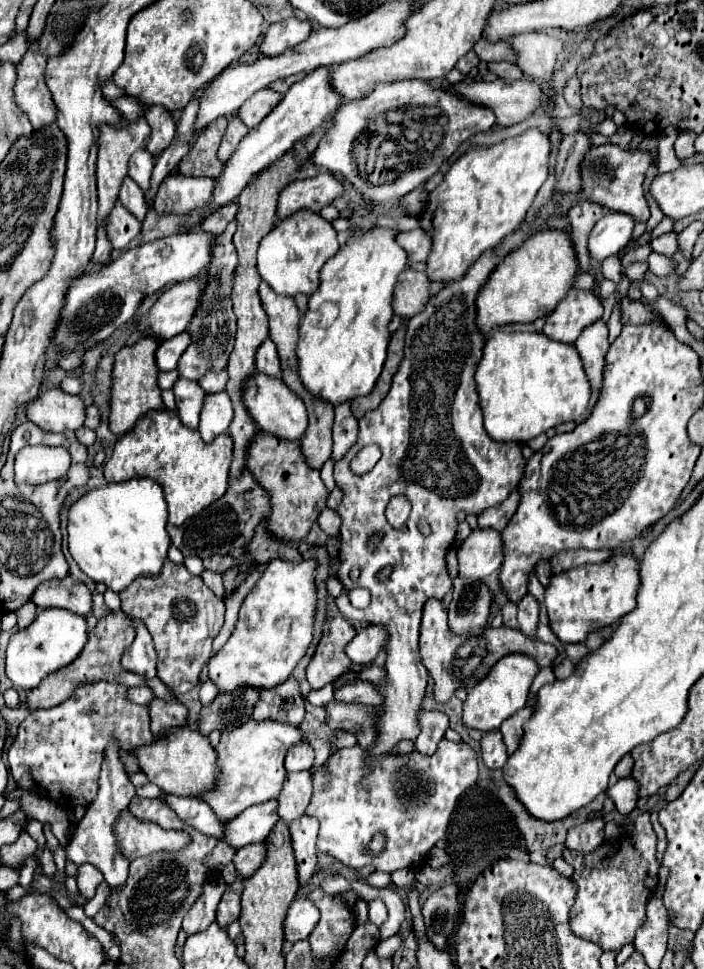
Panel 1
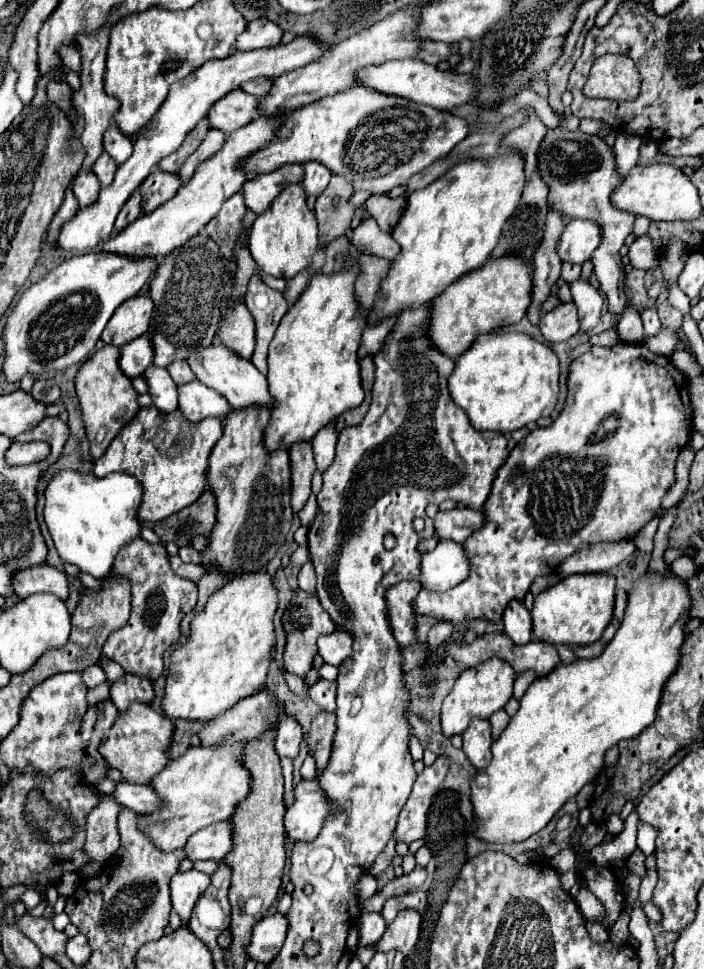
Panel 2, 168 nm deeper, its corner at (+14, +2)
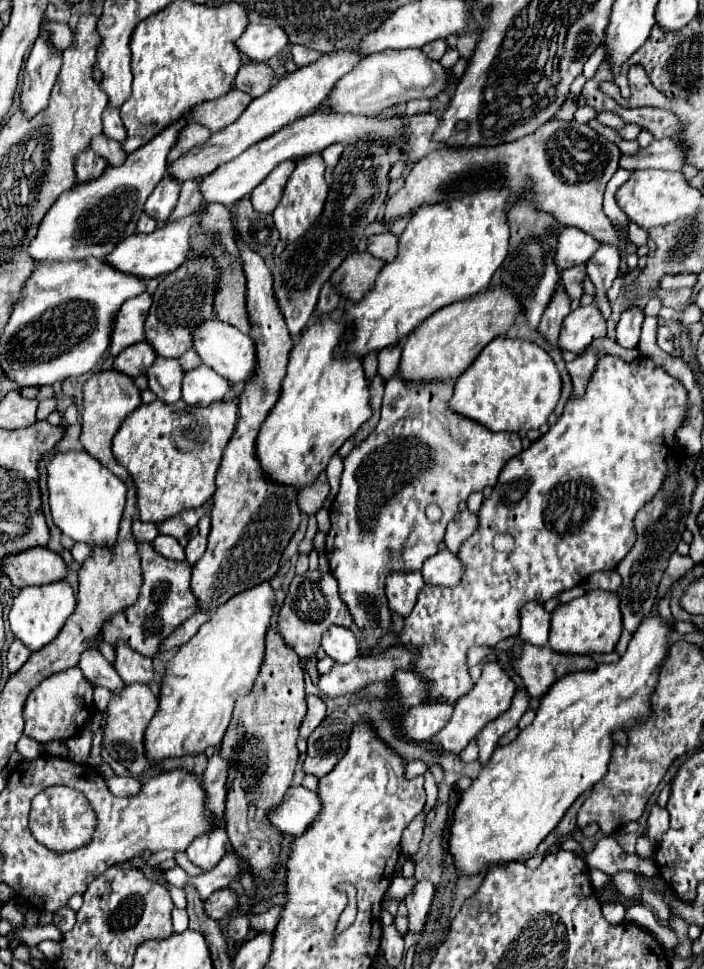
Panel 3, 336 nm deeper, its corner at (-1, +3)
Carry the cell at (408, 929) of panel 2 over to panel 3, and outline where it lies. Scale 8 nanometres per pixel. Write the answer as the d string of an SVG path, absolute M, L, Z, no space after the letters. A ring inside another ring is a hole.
M419 880L415 888L405 896L405 904L409 910L409 930L421 932L429 914L429 906L435 894L435 886L429 880Z

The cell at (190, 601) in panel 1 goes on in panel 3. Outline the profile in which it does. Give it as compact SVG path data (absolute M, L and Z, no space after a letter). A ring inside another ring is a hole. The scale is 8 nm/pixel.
M139 542L141 570L143 570L143 586L139 590L139 598L135 604L127 606L123 612L109 616L103 622L103 640L115 644L117 640L125 640L133 650L143 656L155 656L159 652L159 644L187 618L195 614L195 596L191 596L191 564L175 562L159 556L149 542Z

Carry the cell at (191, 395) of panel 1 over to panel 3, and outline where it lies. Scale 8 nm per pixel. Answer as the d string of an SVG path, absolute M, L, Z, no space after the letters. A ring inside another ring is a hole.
M157 356L145 376L149 382L149 390L155 392L155 396L159 400L163 400L167 404L181 400L179 388L183 382L183 370L179 368L179 362L175 358Z

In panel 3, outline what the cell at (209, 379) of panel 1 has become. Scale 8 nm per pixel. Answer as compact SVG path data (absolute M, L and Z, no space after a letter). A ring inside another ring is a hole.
M193 348L187 350L187 352L183 352L183 354L179 356L179 364L181 364L183 370L191 370L191 368L195 368L199 362L201 362L201 360L199 360L199 356L197 356L197 352L195 352Z

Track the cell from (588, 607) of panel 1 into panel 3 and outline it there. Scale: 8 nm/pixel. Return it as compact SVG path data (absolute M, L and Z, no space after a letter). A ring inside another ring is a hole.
M593 590L581 598L575 598L569 604L561 604L553 612L549 646L555 652L563 654L609 654L615 650L615 644L621 636L621 612L619 598L613 592Z

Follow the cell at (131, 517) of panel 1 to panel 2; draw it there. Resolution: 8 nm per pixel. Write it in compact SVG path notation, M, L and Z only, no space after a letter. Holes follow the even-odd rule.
M60 471L46 487L44 507L44 519L60 559L76 565L82 573L90 573L96 579L106 579L120 549L140 537L140 503L142 485L132 475L112 473L98 479L80 471Z

